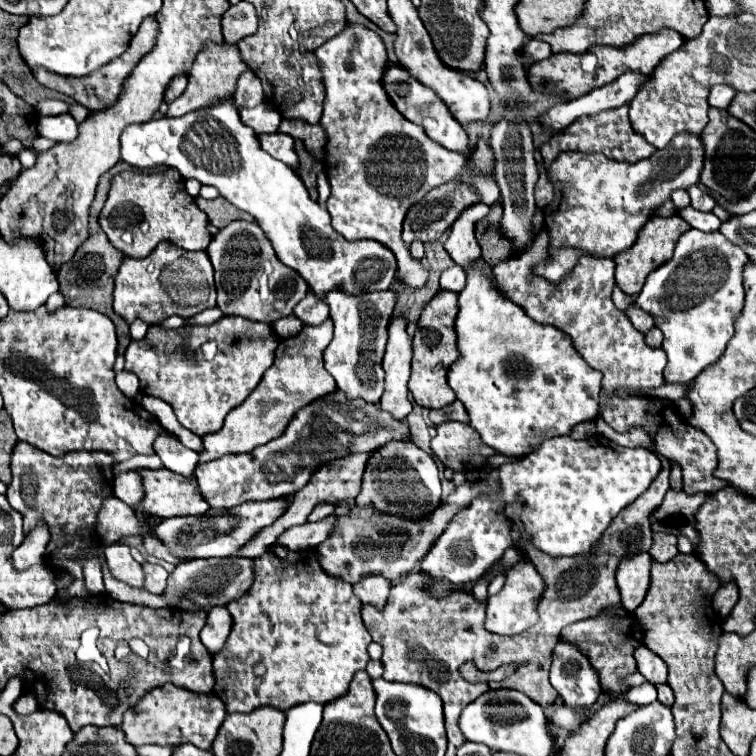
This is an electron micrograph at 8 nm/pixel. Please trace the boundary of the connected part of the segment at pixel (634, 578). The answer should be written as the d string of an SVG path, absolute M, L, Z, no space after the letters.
M643 552L635 558L621 560L617 570L617 586L623 608L633 612L645 600L649 588L649 554Z

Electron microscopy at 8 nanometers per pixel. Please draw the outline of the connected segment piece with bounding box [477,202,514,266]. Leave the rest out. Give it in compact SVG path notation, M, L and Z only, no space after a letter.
M495 202L491 206L489 216L477 222L477 242L483 250L483 258L491 266L514 254L511 242L505 236L501 236L501 214L503 214L503 206Z

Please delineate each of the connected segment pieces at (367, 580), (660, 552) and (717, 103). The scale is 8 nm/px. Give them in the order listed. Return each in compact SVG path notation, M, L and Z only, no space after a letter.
M363 576L363 580L353 584L353 592L355 596L363 602L363 604L371 604L375 608L383 608L383 604L387 604L387 596L393 588L393 582L383 578L383 576Z
M655 532L655 540L653 540L653 546L651 546L649 554L655 560L663 560L663 562L673 560L679 554L677 536L667 534L667 532Z
M721 84L721 86L713 86L711 94L709 94L709 104L715 108L727 108L735 96L735 88L731 88L729 84Z

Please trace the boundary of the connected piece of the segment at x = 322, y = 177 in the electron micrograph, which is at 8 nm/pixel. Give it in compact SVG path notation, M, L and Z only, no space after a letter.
M325 171L320 172L318 175L318 180L317 180L317 188L318 188L318 202L326 202L330 196L330 184L327 179L327 175L325 174Z

